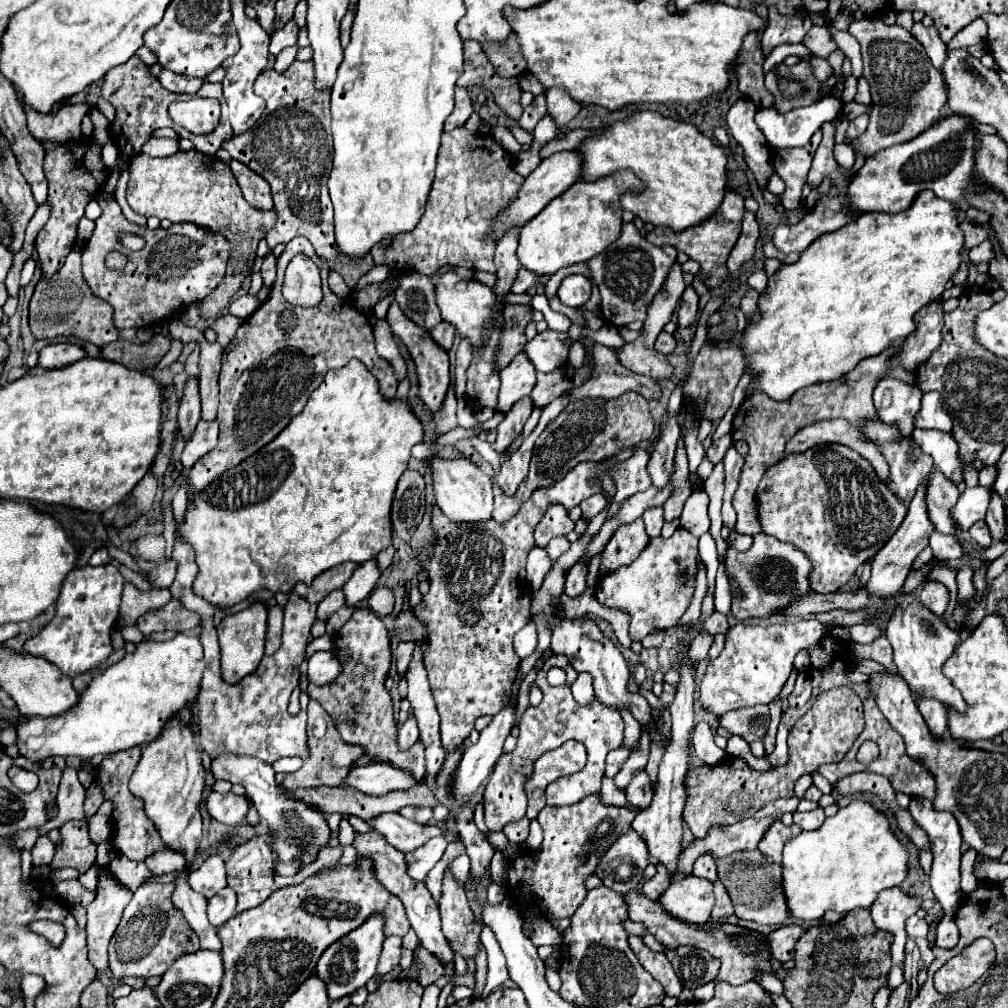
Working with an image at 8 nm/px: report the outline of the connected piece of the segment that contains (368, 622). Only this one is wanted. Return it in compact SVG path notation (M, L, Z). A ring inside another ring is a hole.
M356 609L354 615L346 621L346 625L334 635L334 653L342 663L342 673L340 679L336 679L336 683L330 685L316 686L312 683L308 685L308 695L310 699L318 701L328 715L334 717L336 721L336 729L340 733L340 737L346 743L352 745L362 745L366 749L368 755L376 755L378 761L390 761L396 763L398 767L410 769L416 779L422 779L425 776L425 747L420 741L414 743L408 751L398 751L396 747L396 723L394 723L394 711L392 711L392 701L388 691L384 689L384 681L390 669L390 639L388 639L388 629L384 627L382 619L378 619L372 611L368 609Z

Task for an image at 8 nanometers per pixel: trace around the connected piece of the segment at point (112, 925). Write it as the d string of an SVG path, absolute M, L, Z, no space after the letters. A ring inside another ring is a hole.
M104 865L100 869L100 875L98 875L98 887L96 887L96 897L94 901L88 905L88 925L86 925L86 933L88 933L88 957L90 957L90 963L102 971L108 967L108 943L110 943L110 937L114 935L116 927L118 927L118 921L122 917L122 911L124 907L128 905L128 901L132 899L132 891L118 881L118 877L110 871L110 865Z

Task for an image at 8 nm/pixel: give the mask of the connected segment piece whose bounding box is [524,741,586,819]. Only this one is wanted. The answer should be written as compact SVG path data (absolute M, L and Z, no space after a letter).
M568 741L554 751L540 755L534 761L534 771L526 779L524 789L528 795L528 819L536 819L540 809L546 805L544 789L558 777L578 773L586 765L586 747L580 741Z

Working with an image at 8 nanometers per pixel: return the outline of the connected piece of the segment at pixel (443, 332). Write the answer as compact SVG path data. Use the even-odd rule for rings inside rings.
M442 321L442 323L438 323L438 325L430 331L430 335L432 335L432 339L434 339L436 343L440 343L440 345L448 351L450 345L452 345L452 341L454 341L454 327L452 327L448 321Z

